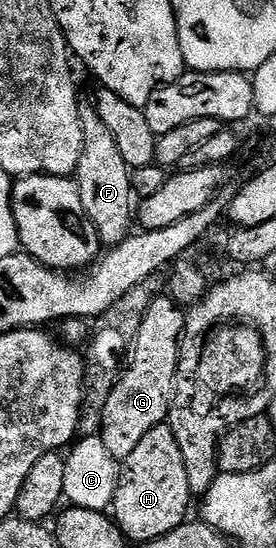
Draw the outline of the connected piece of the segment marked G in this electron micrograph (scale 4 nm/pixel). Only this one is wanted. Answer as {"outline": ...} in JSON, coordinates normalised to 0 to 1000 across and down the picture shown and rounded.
{"outline":[[[572,542],[547,564],[533,564],[518,593],[504,593],[504,615],[475,653],[370,750],[359,796],[388,825],[424,841],[475,834],[489,812],[504,812],[547,783],[609,766],[612,745],[627,739],[627,704],[641,699],[641,657],[656,653],[649,620],[670,608],[670,578],[674,569],[638,546]]]}

